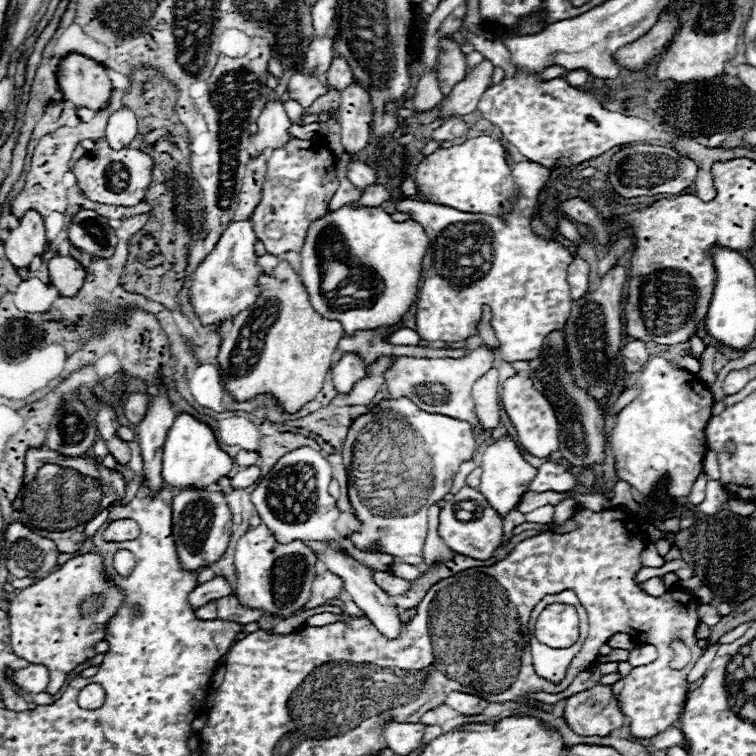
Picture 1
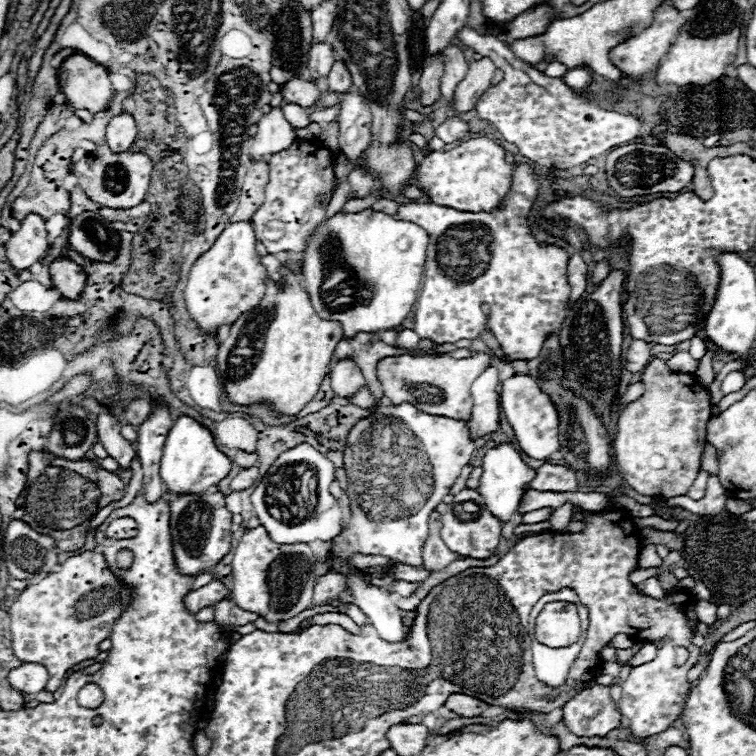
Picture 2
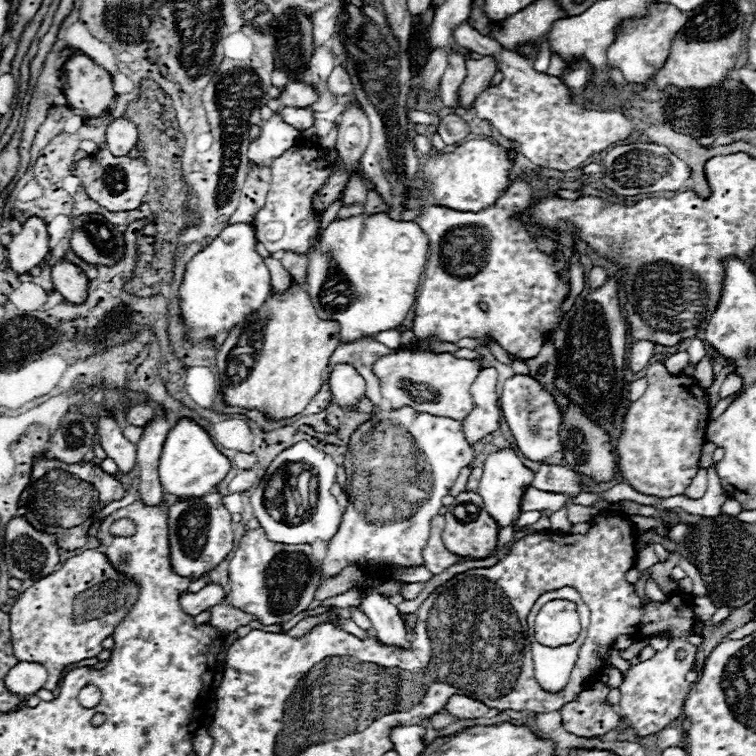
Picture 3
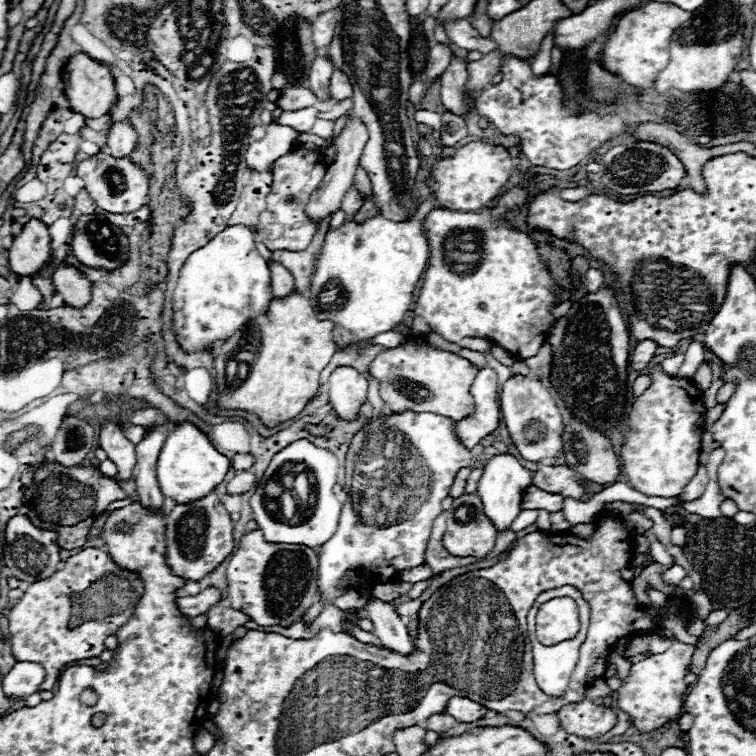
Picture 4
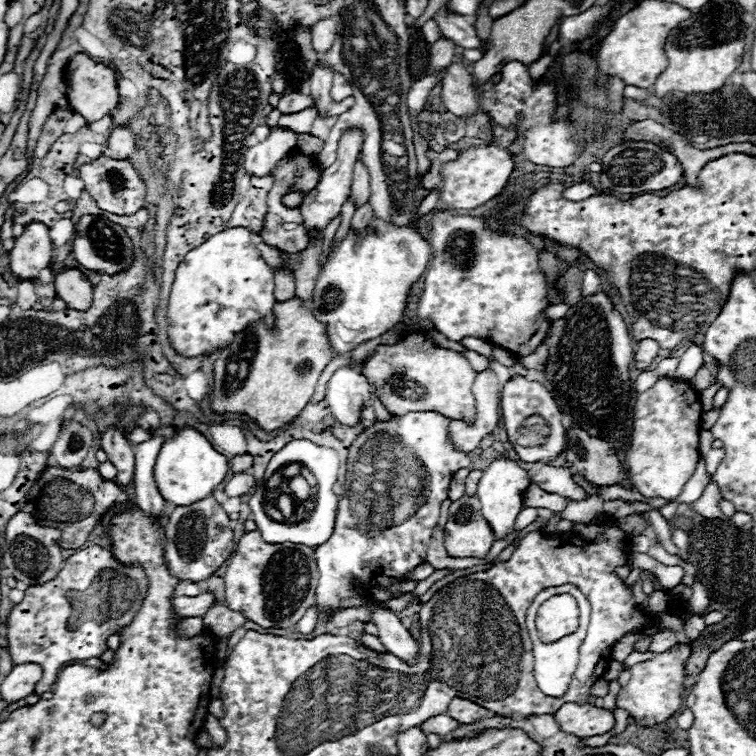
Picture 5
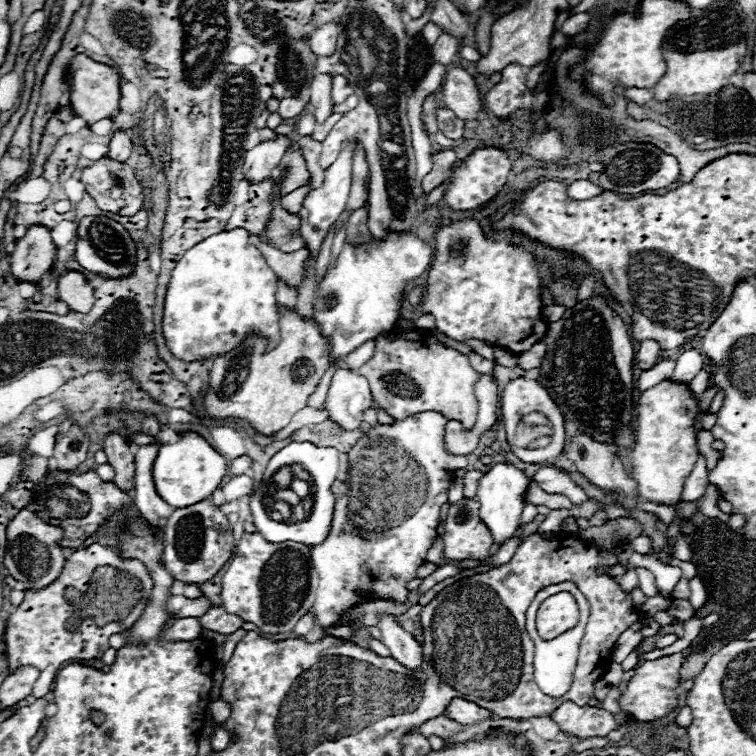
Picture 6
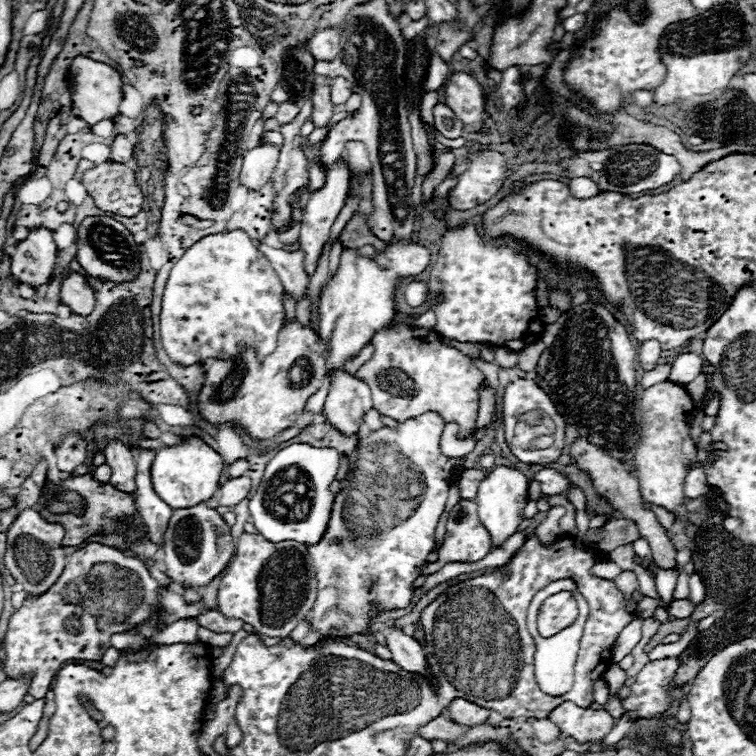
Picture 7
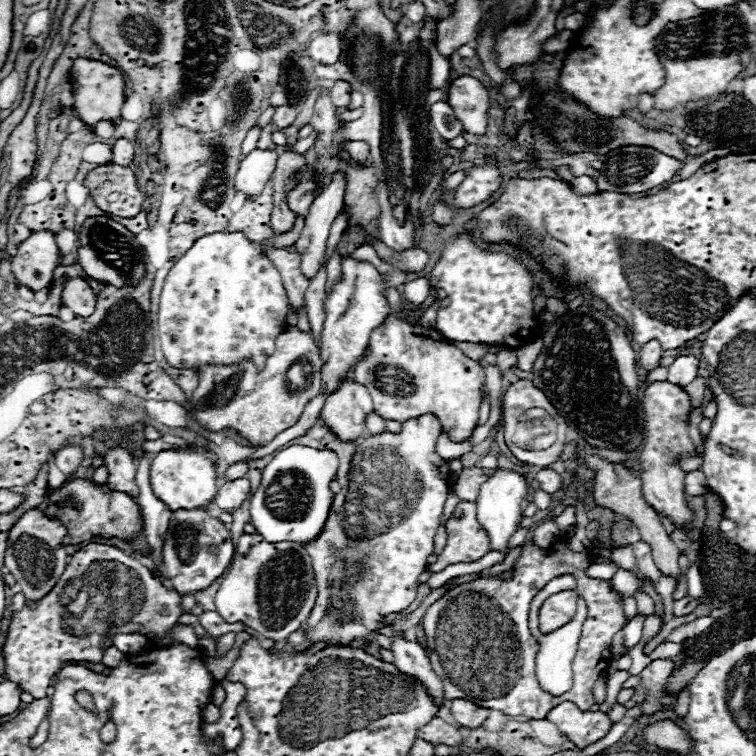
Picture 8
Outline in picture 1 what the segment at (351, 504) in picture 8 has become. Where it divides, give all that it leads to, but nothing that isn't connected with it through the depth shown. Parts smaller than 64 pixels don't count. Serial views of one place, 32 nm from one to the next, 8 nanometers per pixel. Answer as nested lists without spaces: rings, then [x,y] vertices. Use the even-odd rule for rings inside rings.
[[[390,398],[380,400],[368,414],[358,416],[352,426],[348,428],[342,460],[348,474],[348,496],[358,514],[358,520],[368,528],[358,534],[352,534],[350,540],[356,544],[358,550],[364,550],[374,540],[380,540],[384,552],[390,556],[400,556],[406,564],[422,564],[424,562],[424,540],[428,530],[428,508],[442,500],[458,472],[460,462],[472,458],[476,452],[476,436],[472,428],[464,420],[456,420],[444,414],[430,414],[420,410],[410,398]],[[386,526],[388,530],[378,532],[372,528]]]

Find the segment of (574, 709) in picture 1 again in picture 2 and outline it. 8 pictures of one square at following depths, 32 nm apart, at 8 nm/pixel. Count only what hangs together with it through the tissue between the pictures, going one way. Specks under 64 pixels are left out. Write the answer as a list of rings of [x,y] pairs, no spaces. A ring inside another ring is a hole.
[[[596,684],[588,690],[582,690],[576,696],[572,696],[572,700],[568,700],[568,704],[564,704],[562,710],[566,728],[576,736],[606,736],[610,730],[622,726],[622,714],[616,702],[612,702],[610,698],[610,686]]]

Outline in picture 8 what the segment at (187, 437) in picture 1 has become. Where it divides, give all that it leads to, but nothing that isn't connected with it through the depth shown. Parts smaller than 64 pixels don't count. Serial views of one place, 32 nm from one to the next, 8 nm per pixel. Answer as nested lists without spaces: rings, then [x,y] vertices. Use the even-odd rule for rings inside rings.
[[[192,446],[190,450],[162,450],[154,456],[150,464],[150,484],[154,494],[170,508],[170,510],[192,510],[208,504],[218,490],[216,478],[216,454],[206,448]]]

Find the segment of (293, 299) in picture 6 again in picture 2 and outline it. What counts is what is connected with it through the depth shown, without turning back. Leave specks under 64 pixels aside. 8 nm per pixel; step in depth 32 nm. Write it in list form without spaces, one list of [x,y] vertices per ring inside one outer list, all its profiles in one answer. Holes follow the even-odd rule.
[[[268,254],[264,257],[261,257],[261,263],[266,268],[271,279],[273,279],[279,285],[284,283],[284,278],[282,278],[282,275],[279,273],[281,262],[276,259],[274,255]]]

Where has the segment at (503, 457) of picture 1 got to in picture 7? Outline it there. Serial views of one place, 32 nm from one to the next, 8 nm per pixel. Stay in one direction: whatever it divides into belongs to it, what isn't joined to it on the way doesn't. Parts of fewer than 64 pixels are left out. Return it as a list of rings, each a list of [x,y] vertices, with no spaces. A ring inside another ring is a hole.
[[[494,466],[492,472],[480,482],[476,504],[478,504],[478,518],[486,526],[486,530],[492,536],[492,546],[502,546],[520,526],[522,522],[522,510],[528,502],[528,478],[508,466]]]

